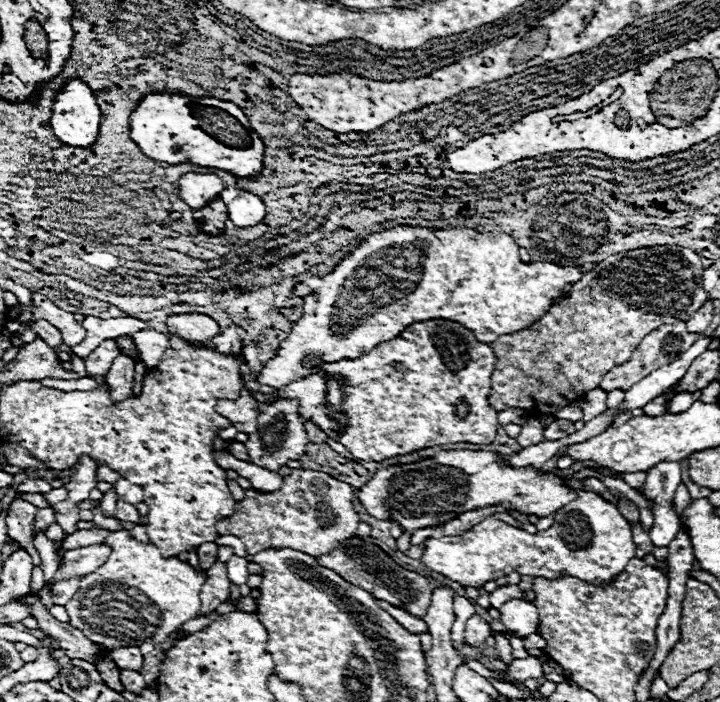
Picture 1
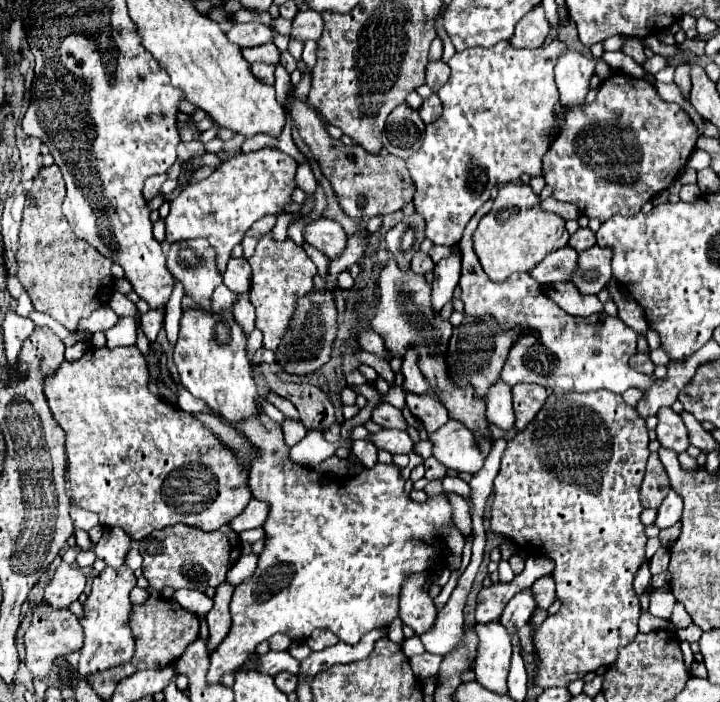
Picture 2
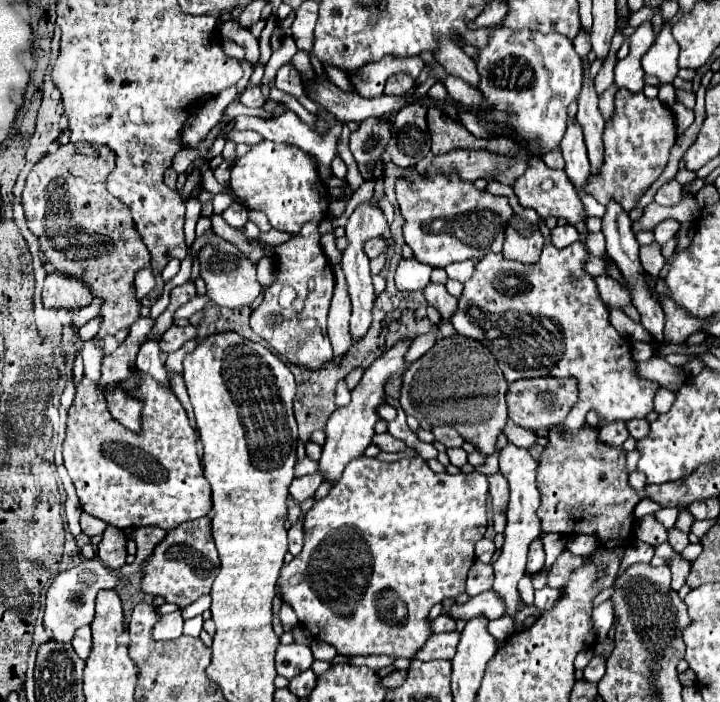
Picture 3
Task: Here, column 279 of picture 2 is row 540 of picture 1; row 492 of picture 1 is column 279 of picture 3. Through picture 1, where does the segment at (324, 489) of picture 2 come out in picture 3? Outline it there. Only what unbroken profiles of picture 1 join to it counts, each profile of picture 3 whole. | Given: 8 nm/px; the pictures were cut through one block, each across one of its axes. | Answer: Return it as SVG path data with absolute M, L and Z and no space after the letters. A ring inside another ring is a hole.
M378 458L352 460L326 498L314 502L304 516L304 548L284 564L278 594L290 604L304 628L318 640L332 644L338 654L388 654L414 658L430 638L428 612L444 598L464 592L466 574L474 560L474 544L484 536L488 478L472 474L436 474L418 458L382 462Z

